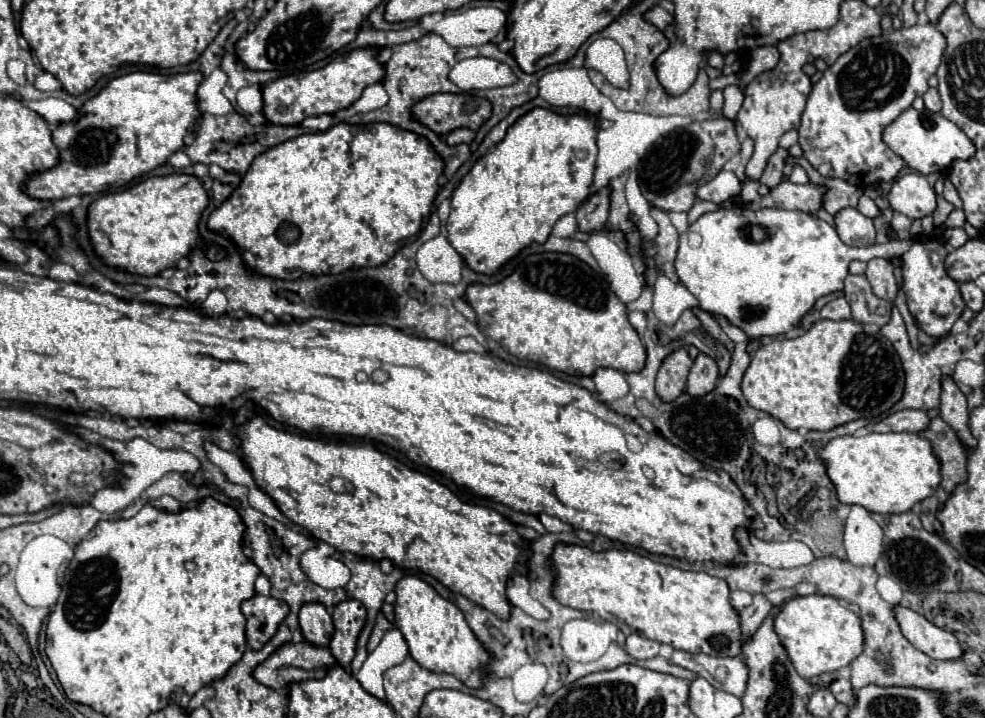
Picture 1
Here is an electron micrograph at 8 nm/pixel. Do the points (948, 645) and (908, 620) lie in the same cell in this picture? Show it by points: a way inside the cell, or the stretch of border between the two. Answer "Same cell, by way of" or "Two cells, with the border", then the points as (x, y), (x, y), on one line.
Same cell, by way of (941, 644), (926, 644)

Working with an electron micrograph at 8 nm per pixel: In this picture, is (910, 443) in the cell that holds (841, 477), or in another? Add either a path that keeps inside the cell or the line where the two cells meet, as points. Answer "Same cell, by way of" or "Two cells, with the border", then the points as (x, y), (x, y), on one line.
Same cell, by way of (840, 479), (889, 483)

